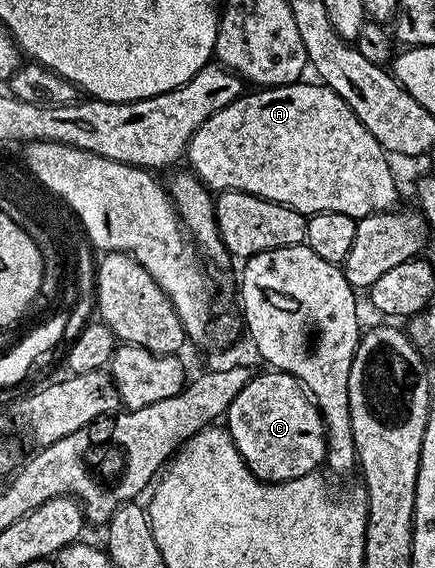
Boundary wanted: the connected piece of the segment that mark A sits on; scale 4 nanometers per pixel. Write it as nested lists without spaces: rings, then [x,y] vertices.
[[[322,82],[307,83],[255,90],[252,96],[244,95],[217,110],[217,114],[206,120],[187,143],[185,160],[191,163],[190,171],[212,193],[248,192],[289,206],[308,218],[320,212],[358,218],[394,209],[399,192],[387,161],[390,160],[388,153],[335,91]]]

